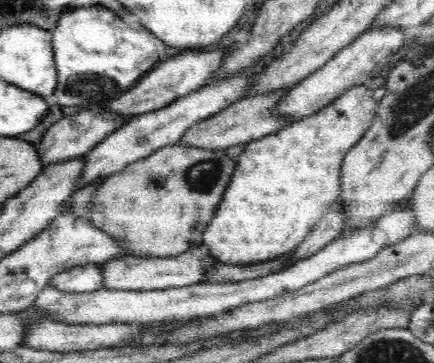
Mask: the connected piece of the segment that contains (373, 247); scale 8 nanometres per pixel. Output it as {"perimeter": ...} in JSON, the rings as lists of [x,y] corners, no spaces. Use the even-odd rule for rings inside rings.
{"perimeter":[[[404,199],[394,212],[388,212],[366,228],[358,228],[350,234],[344,234],[328,244],[322,251],[296,262],[294,266],[269,276],[251,279],[236,284],[198,284],[180,288],[164,288],[158,290],[116,290],[102,288],[92,292],[60,292],[60,289],[46,285],[36,296],[32,307],[42,311],[50,320],[70,324],[108,324],[108,323],[145,323],[163,320],[188,320],[194,317],[206,317],[217,314],[242,304],[260,302],[276,296],[284,296],[311,283],[321,280],[327,275],[340,271],[350,264],[367,262],[374,258],[384,247],[403,242],[417,233],[417,217]]]}

